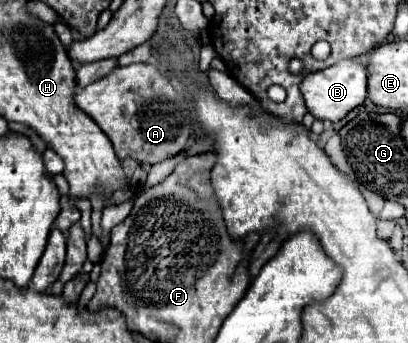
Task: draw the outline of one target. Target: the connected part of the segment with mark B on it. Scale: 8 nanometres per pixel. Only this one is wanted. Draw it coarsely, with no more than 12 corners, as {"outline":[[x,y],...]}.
{"outline":[[355,59],[305,75],[307,111],[337,123],[367,97]]}

